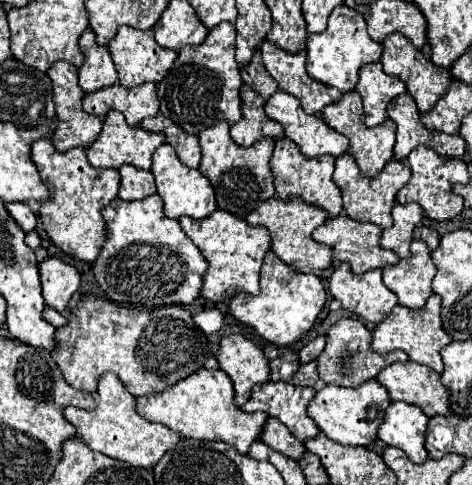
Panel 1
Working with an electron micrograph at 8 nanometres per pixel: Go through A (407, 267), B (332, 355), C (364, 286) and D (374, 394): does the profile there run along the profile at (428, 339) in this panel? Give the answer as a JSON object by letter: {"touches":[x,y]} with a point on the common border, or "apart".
{"A":{"touches":[415,308]},"B":{"touches":[385,352]},"C":{"touches":[386,317]},"D":"apart"}

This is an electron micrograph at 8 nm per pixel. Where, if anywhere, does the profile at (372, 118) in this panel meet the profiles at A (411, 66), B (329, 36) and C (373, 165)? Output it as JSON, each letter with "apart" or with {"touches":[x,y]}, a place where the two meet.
{"A":{"touches":[394,75]},"B":{"touches":[359,71]},"C":{"touches":[365,113]}}

